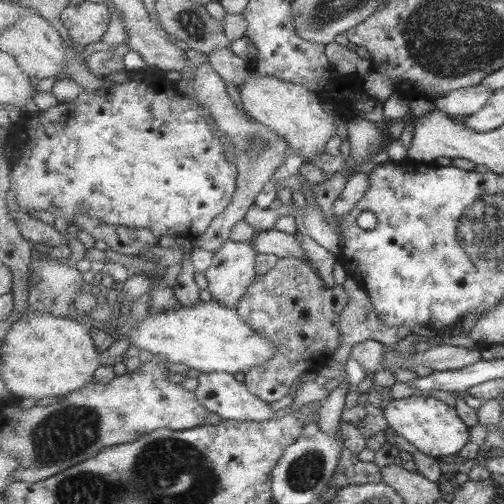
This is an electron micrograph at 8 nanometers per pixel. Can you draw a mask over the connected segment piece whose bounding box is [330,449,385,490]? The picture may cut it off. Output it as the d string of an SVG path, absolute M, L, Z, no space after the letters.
M344 449L340 466L337 468L336 476L333 477L333 482L330 489L333 487L345 488L357 484L379 484L385 480L381 470L377 464L373 462L361 462L357 458L357 454L351 450Z

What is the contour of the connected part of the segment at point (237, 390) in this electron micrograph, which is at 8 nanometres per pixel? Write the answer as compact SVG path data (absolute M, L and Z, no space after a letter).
M200 372L197 376L198 386L195 390L201 404L209 411L221 416L226 420L237 420L240 422L260 422L270 420L277 414L267 401L255 396L245 382L235 379L235 376L228 372Z

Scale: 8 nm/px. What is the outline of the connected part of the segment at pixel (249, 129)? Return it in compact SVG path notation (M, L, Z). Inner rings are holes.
M208 60L205 63L199 64L196 67L195 77L196 82L191 87L183 82L176 83L177 87L181 92L186 92L186 97L197 94L198 96L195 100L205 103L209 113L219 123L219 127L233 139L233 143L235 143L235 155L237 155L237 166L240 172L237 192L233 196L233 202L229 204L225 212L222 212L221 215L213 220L212 226L208 228L204 235L191 241L192 251L201 248L214 253L229 241L231 232L233 232L233 226L239 220L244 220L249 209L255 204L259 192L265 188L265 184L278 178L282 172L284 161L289 155L289 144L273 128L269 128L269 126L254 119L247 120L248 114L243 109L237 110L235 102L225 92L227 90L225 80L215 71L215 67L213 67L211 61Z

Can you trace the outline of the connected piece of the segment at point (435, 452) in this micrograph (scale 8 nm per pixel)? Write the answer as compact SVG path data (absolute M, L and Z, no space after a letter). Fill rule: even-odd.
M415 394L401 400L393 398L384 411L393 431L433 459L439 460L441 457L457 455L469 444L470 426L459 418L455 407L433 395Z

